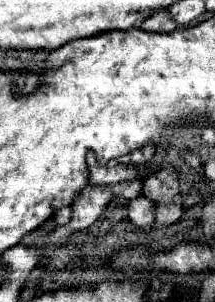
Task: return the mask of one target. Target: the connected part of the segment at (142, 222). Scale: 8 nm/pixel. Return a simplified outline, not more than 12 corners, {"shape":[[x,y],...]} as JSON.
{"shape":[[149,199],[129,201],[127,217],[145,229],[155,223],[157,207]]}

